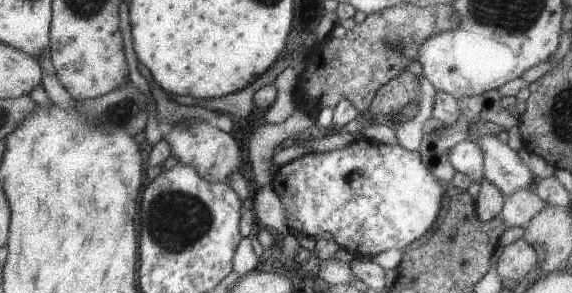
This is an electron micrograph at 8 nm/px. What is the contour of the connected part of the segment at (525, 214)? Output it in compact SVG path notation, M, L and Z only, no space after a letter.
M532 188L520 189L513 195L505 197L503 208L498 217L503 219L507 229L515 228L515 226L524 227L546 207L546 204Z

